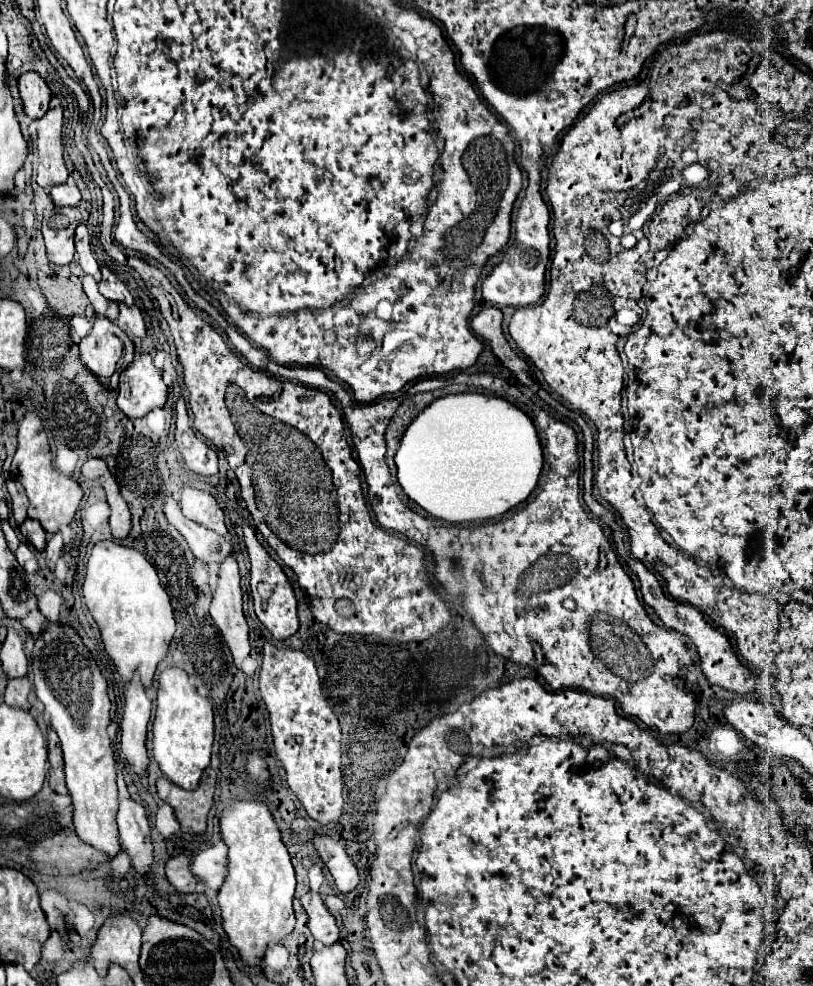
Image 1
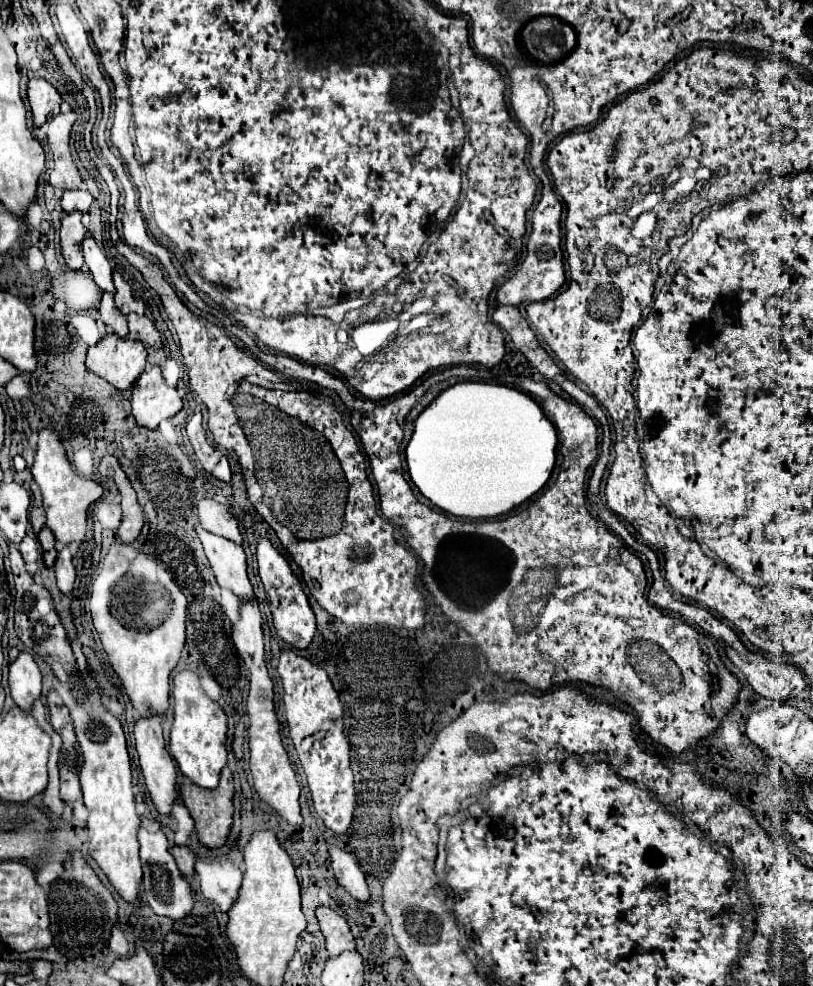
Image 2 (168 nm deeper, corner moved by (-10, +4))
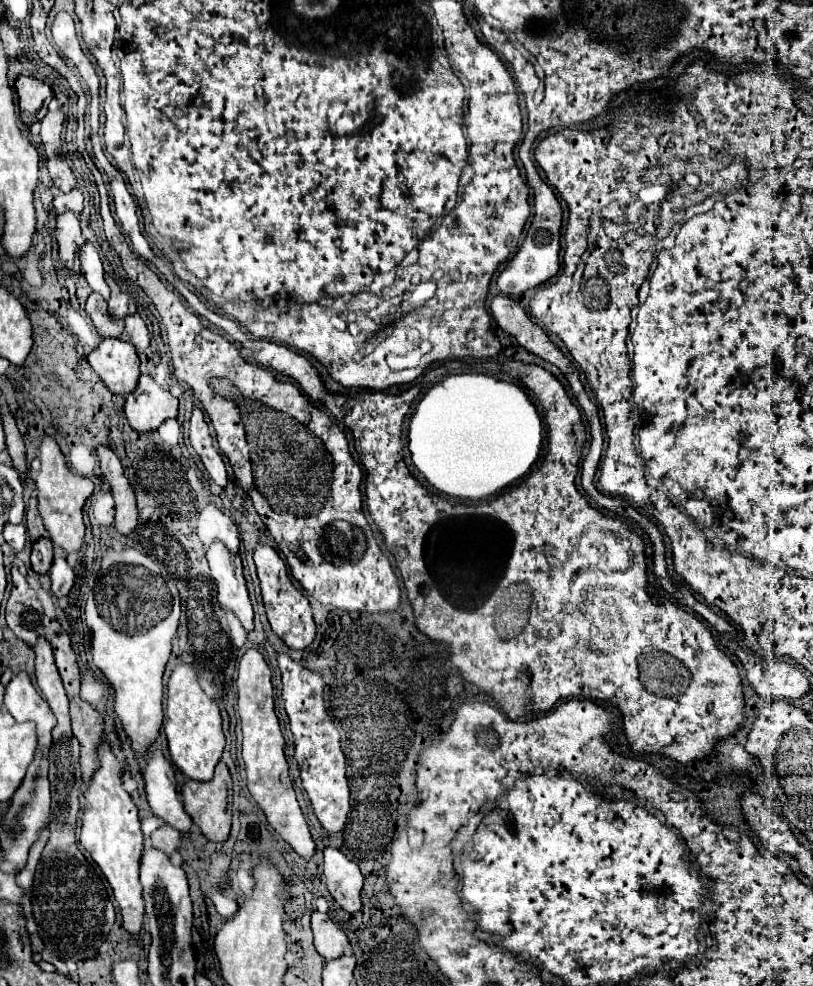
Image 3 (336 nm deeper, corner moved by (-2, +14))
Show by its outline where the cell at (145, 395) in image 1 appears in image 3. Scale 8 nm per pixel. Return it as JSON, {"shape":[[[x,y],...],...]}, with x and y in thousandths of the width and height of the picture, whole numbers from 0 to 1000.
{"shape":[[[176,378],[166,397],[154,405],[154,421],[166,437],[191,437],[203,425],[218,421],[218,405]]]}

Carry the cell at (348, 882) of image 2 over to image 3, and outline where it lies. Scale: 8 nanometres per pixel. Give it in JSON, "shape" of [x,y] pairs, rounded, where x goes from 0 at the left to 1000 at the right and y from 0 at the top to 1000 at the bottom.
{"shape":[[[400,859],[397,865],[400,865],[397,887],[405,906],[424,924],[437,926],[444,920],[444,902],[446,902],[446,887],[439,875],[434,875],[417,861],[410,859]]]}

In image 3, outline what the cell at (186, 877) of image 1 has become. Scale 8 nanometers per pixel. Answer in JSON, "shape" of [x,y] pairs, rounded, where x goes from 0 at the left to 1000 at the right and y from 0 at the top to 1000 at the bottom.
{"shape":[[[200,837],[186,845],[186,855],[203,867],[213,867],[223,855],[223,845],[210,837]]]}

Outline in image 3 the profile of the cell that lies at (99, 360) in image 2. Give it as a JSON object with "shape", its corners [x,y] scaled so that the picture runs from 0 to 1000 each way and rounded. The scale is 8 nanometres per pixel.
{"shape":[[[127,344],[112,358],[107,358],[107,366],[141,401],[154,403],[166,395],[166,386],[173,380],[169,356],[151,344]]]}

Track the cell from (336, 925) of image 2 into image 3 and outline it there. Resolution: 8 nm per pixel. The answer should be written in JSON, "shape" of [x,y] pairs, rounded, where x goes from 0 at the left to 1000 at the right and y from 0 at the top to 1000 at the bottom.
{"shape":[[[385,924],[383,928],[383,942],[387,948],[387,962],[392,965],[392,969],[402,975],[402,973],[412,973],[419,971],[429,958],[427,948],[405,932],[402,926],[392,926]]]}

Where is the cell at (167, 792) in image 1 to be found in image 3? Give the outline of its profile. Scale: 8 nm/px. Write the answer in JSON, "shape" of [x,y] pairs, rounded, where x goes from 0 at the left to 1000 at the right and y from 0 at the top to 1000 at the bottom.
{"shape":[[[269,772],[260,792],[230,792],[223,800],[228,823],[247,841],[247,845],[264,855],[274,855],[282,849],[284,841],[284,825],[279,825],[282,790],[284,786],[279,776]]]}

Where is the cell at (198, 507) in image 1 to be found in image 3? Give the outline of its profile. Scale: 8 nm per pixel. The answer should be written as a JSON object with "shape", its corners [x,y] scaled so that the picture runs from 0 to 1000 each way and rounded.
{"shape":[[[262,510],[255,512],[242,522],[242,543],[252,551],[260,551],[260,549],[269,547],[282,557],[287,557],[287,561],[292,561],[292,557],[294,557],[294,545],[292,545],[289,530],[277,520],[272,520]]]}

